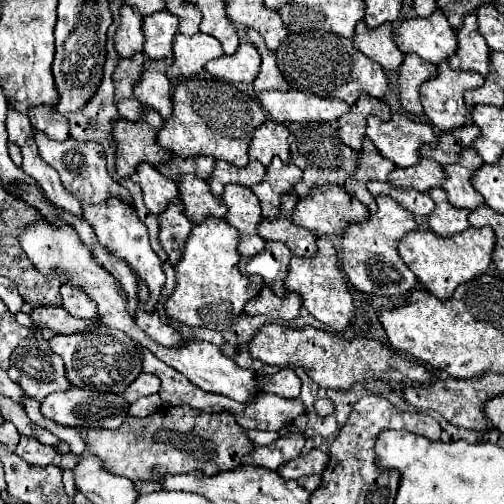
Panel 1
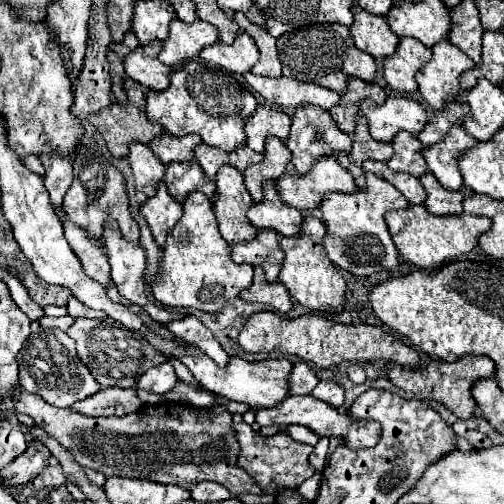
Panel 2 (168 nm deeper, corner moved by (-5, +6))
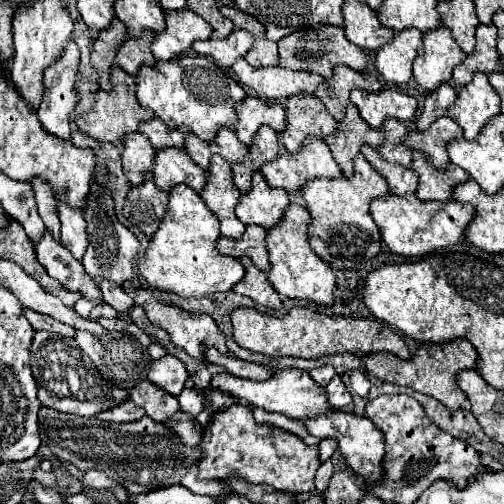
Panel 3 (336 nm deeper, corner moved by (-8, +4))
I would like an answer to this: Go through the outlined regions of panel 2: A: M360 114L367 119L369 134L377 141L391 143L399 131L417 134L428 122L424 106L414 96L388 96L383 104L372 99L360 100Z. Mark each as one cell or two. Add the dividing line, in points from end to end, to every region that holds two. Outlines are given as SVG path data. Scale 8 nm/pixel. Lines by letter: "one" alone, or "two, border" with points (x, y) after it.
A: one

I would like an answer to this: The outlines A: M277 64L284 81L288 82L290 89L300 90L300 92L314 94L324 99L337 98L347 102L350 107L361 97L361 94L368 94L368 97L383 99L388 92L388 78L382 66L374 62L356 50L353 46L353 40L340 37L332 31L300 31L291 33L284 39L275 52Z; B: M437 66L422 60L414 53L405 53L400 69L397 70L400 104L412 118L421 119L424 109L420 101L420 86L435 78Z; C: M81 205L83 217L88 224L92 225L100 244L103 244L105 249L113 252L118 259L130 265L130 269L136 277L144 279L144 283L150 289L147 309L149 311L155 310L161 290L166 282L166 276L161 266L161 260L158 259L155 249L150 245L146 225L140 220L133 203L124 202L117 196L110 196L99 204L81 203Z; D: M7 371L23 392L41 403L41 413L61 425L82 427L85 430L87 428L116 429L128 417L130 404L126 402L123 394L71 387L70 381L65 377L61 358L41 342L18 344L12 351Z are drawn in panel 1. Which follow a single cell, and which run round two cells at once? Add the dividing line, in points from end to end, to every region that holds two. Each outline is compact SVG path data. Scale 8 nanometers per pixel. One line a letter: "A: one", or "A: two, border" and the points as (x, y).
A: one
B: one
C: one
D: two, border (70, 388), (52, 391), (41, 402)

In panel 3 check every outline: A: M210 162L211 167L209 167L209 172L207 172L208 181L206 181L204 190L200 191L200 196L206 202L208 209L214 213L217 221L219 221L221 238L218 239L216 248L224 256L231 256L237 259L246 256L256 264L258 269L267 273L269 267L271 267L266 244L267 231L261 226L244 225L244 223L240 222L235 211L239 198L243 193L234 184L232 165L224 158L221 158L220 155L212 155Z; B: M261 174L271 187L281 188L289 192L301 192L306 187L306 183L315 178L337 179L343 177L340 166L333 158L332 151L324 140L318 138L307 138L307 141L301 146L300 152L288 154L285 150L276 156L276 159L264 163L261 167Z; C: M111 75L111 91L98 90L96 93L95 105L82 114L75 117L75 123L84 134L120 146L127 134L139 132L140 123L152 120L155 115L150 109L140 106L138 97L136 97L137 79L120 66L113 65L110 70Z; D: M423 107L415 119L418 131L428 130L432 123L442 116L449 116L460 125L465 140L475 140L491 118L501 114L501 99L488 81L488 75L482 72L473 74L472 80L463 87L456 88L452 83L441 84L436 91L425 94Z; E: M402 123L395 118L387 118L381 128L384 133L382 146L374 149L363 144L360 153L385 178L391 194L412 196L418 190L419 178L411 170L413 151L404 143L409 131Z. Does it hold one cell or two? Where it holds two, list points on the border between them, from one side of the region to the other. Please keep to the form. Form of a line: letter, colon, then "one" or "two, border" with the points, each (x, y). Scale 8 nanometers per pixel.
A: two, border (246, 225), (244, 231), (236, 239), (228, 238), (224, 235), (221, 236)
B: one
C: one
D: two, border (457, 88), (455, 101), (447, 110), (447, 115)
E: two, border (377, 149), (388, 161), (410, 168)

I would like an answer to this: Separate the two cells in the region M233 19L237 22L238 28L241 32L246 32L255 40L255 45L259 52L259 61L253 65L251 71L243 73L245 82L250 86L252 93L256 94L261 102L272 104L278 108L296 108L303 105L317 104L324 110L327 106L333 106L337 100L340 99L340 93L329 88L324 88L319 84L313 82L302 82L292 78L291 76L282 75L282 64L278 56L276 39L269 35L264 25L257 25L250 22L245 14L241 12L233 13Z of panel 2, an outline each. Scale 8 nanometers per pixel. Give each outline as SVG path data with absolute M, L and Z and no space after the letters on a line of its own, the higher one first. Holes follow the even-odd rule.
M237 11L232 16L240 31L249 34L258 48L259 61L253 65L250 72L267 77L282 76L282 64L278 56L276 39L269 35L264 25L250 22L245 14Z
M253 72L243 73L245 82L261 102L278 108L296 108L317 104L324 110L340 99L340 93L313 82L302 82L291 76L267 77Z

